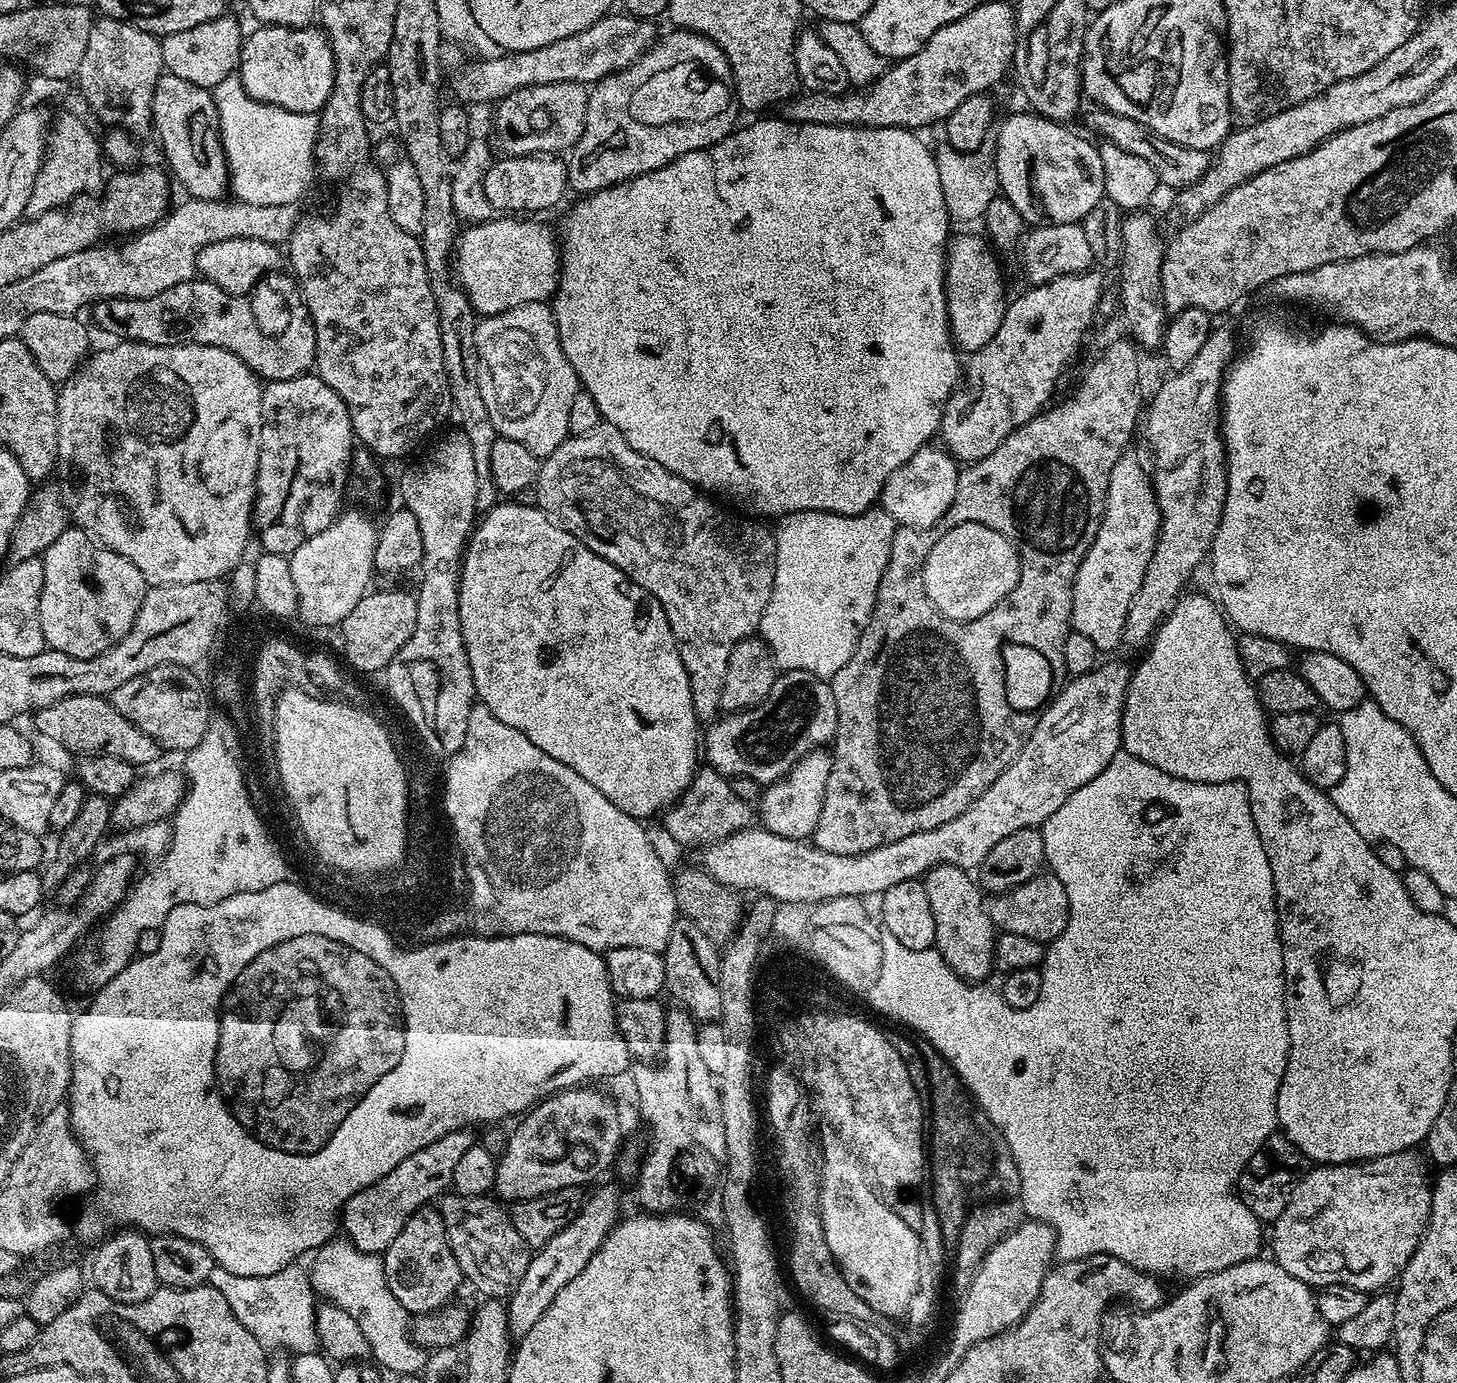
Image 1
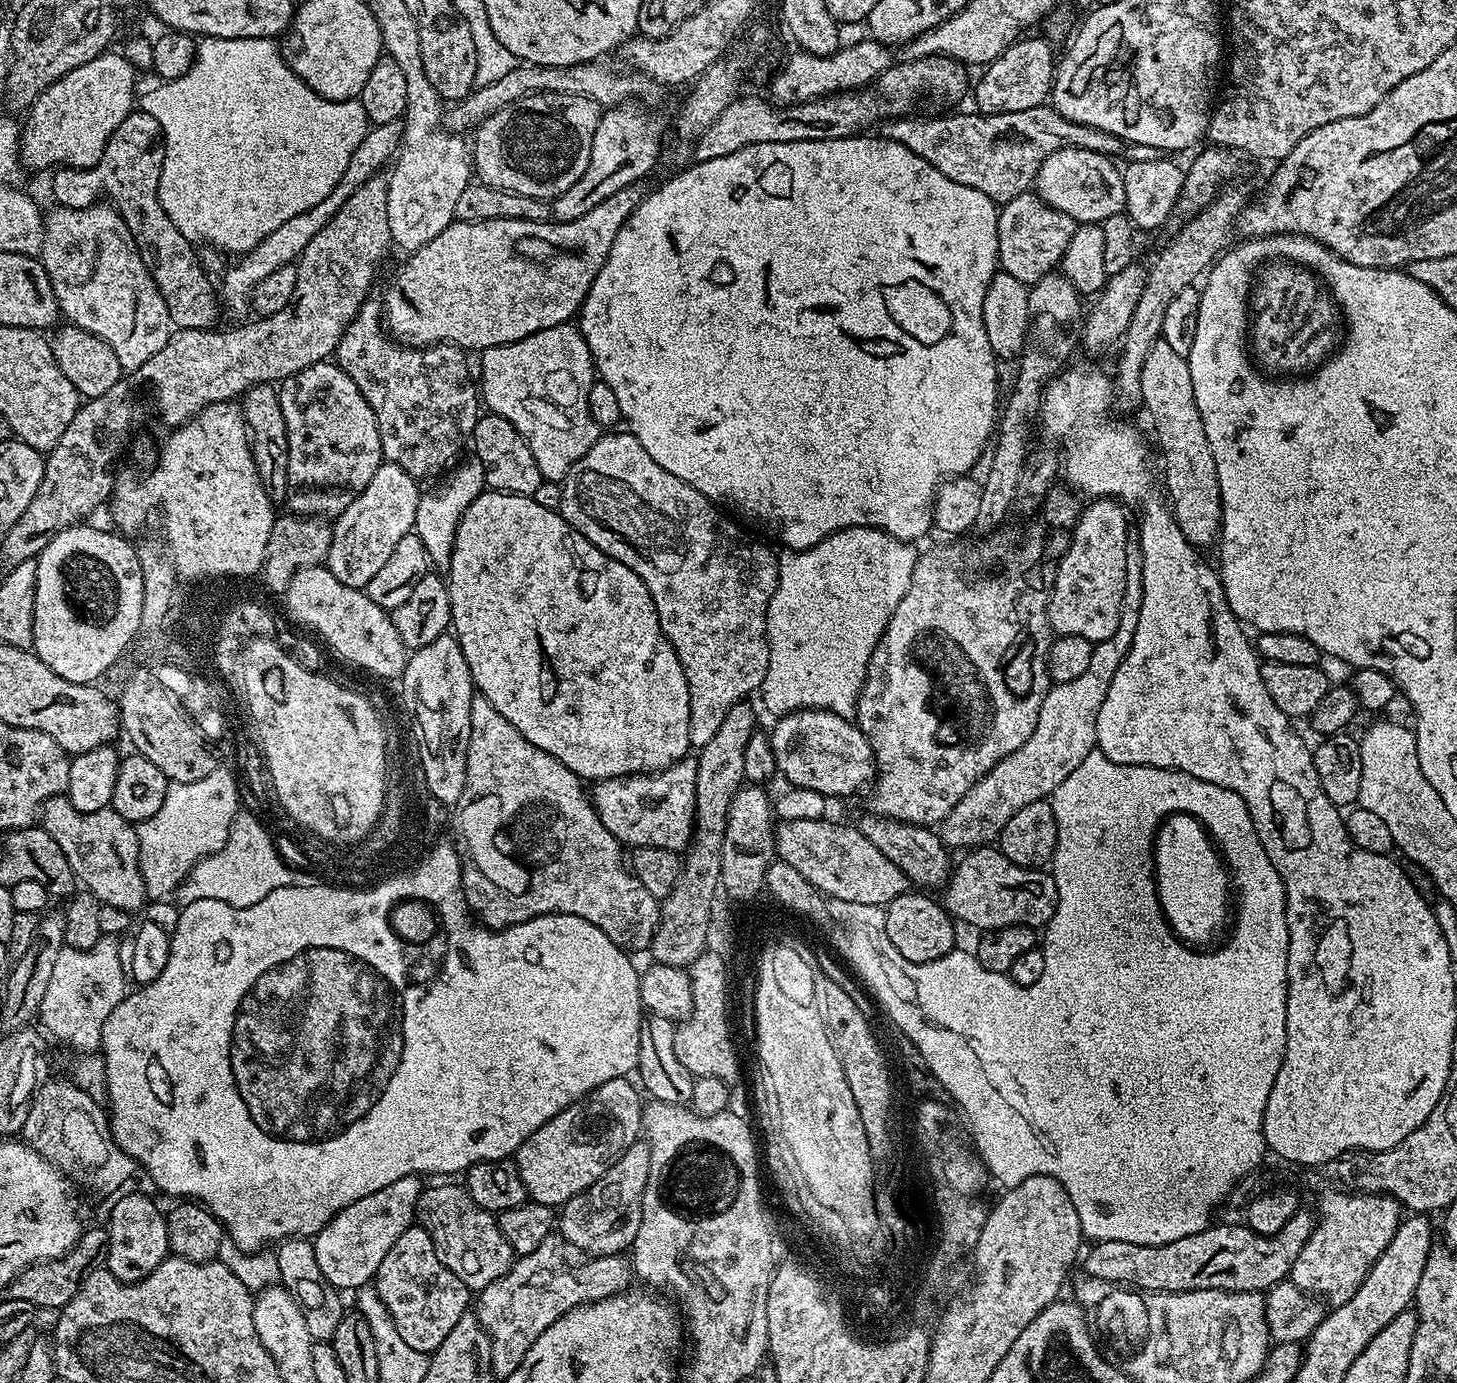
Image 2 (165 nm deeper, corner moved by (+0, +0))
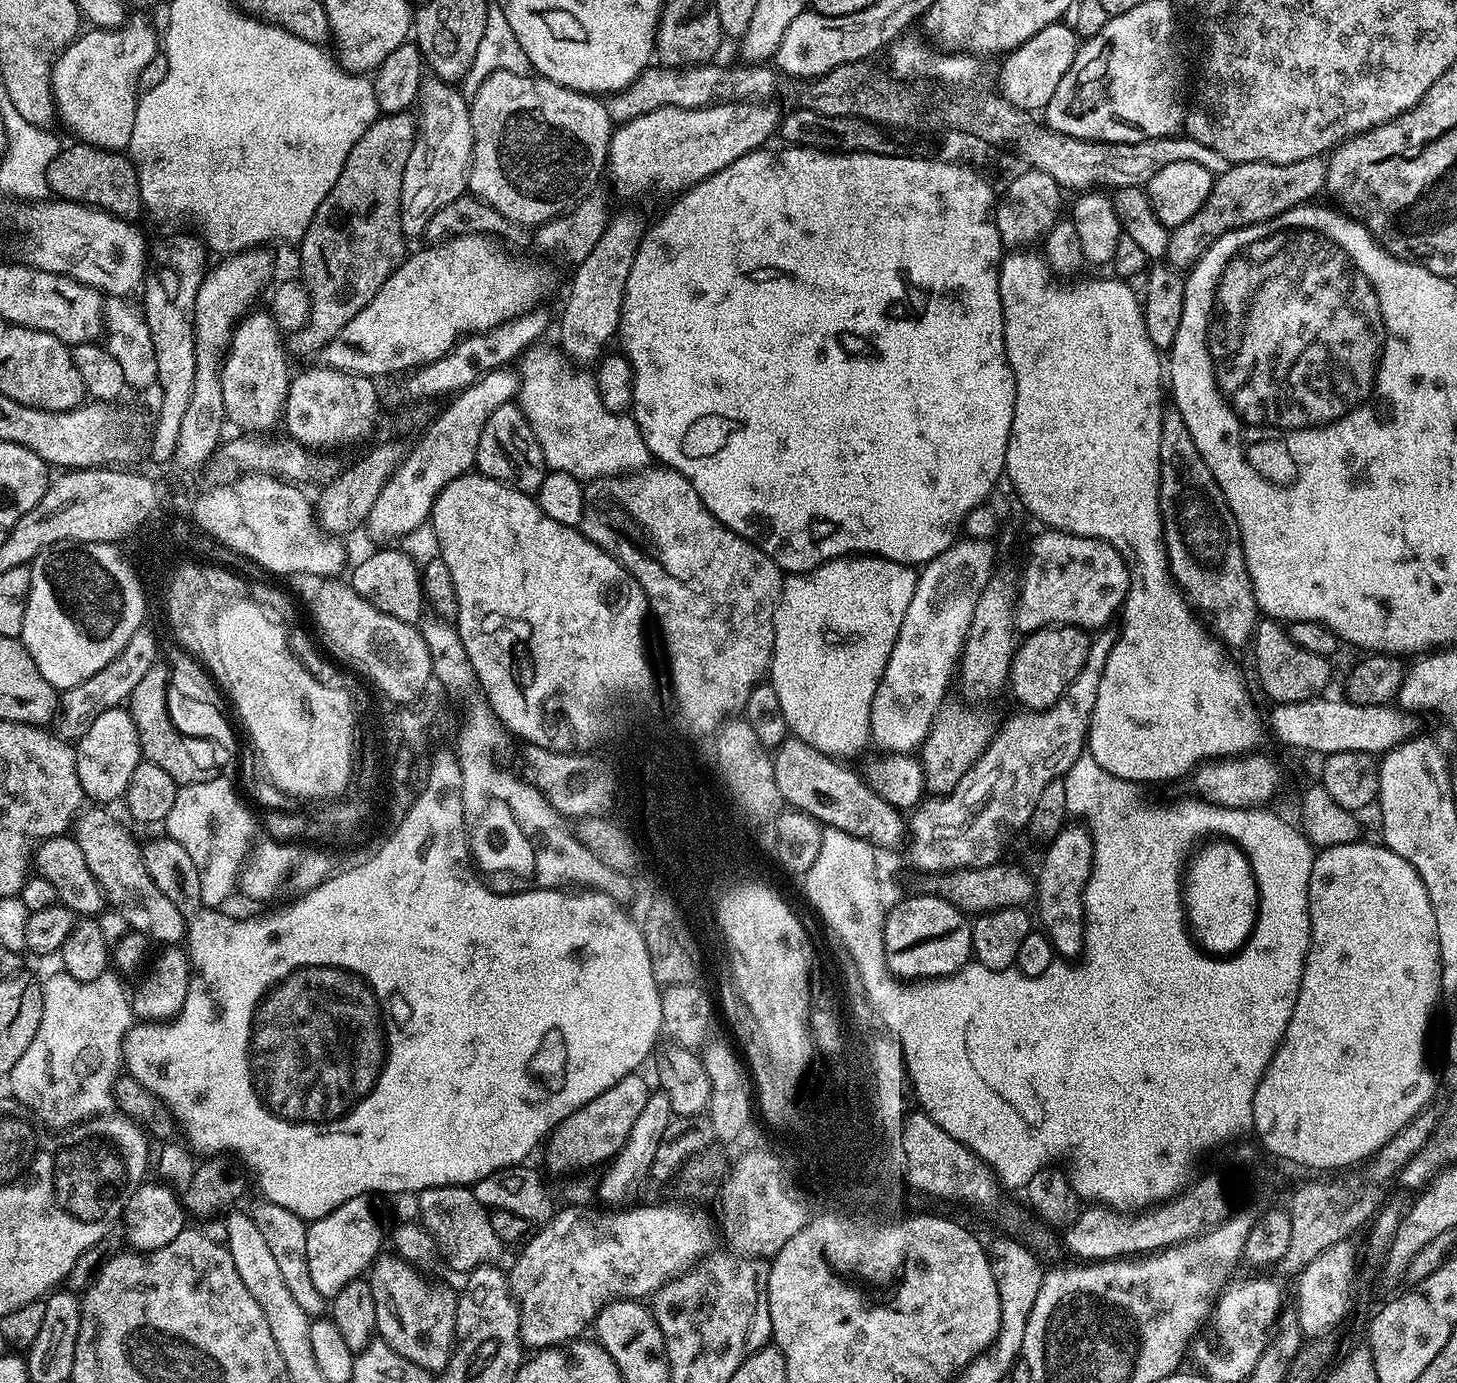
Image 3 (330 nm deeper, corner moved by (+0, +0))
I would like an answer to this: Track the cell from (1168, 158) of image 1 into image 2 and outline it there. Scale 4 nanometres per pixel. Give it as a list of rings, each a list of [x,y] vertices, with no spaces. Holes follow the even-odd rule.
[[[1047,103],[1030,110],[986,116],[916,116],[909,114],[888,118],[878,132],[885,140],[893,140],[906,150],[918,154],[934,170],[942,170],[946,178],[962,182],[974,190],[982,190],[998,206],[1018,198],[1018,194],[1033,187],[1042,162],[1063,148],[1094,150],[1103,156],[1119,157],[1125,151],[1125,141],[1106,130],[1086,126],[1064,118]]]

